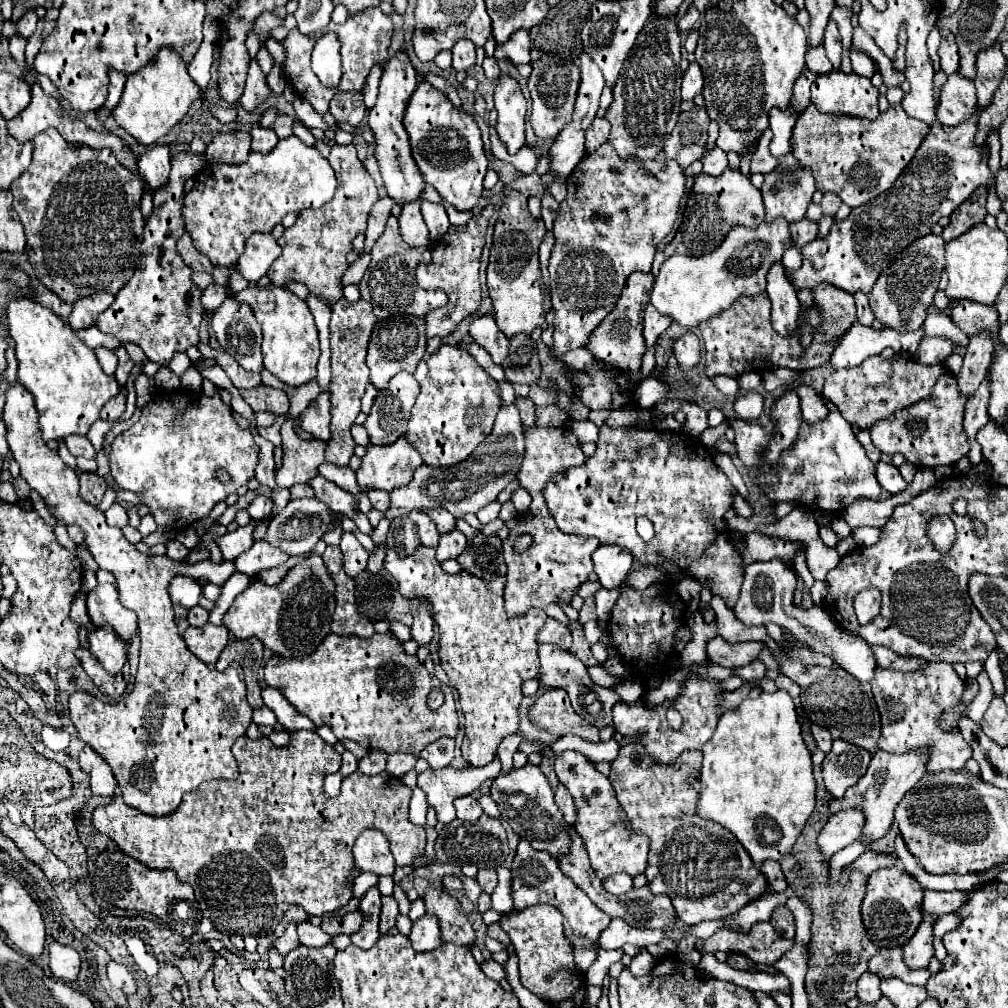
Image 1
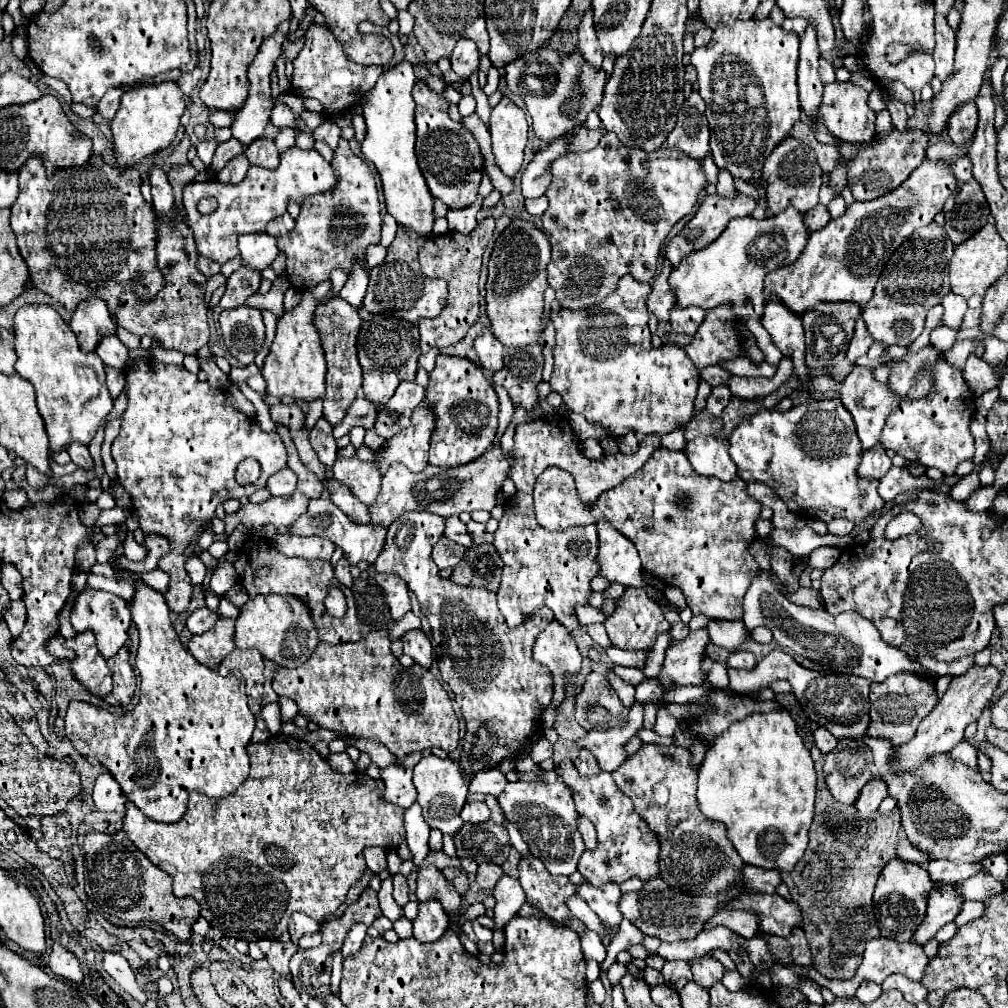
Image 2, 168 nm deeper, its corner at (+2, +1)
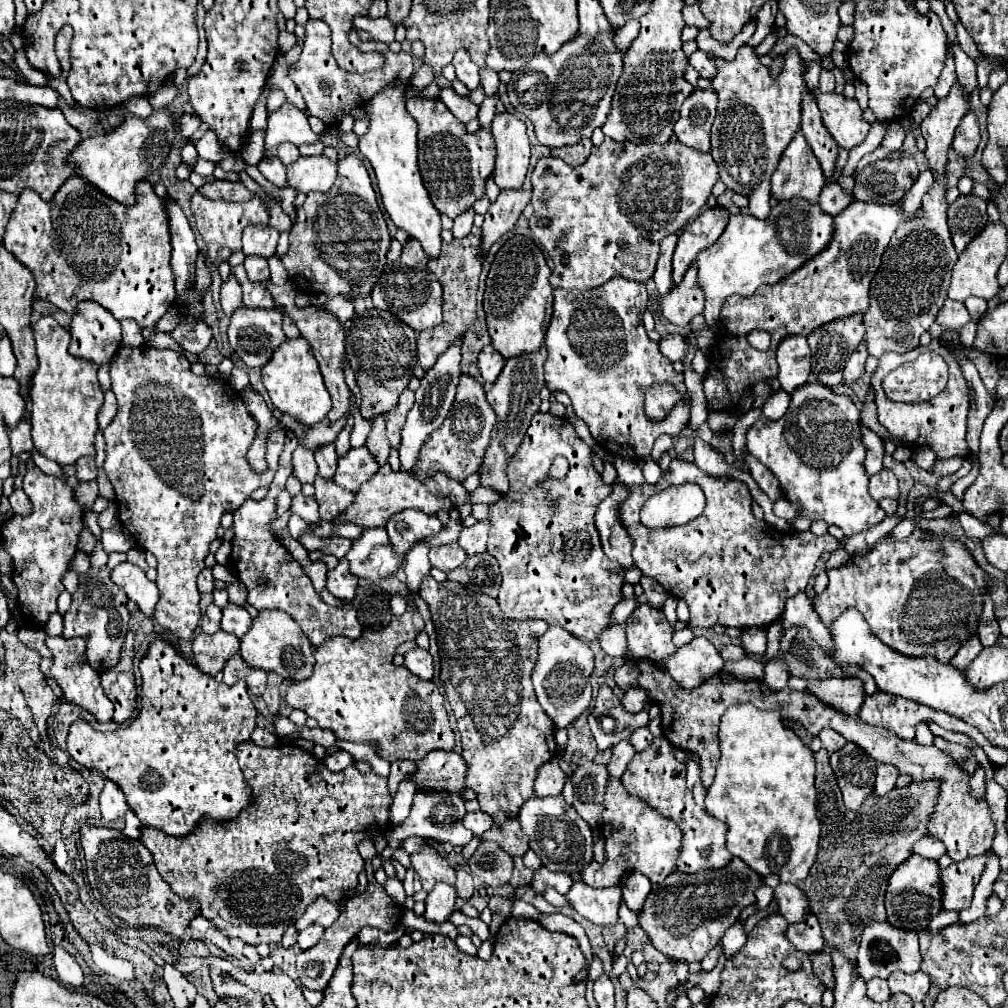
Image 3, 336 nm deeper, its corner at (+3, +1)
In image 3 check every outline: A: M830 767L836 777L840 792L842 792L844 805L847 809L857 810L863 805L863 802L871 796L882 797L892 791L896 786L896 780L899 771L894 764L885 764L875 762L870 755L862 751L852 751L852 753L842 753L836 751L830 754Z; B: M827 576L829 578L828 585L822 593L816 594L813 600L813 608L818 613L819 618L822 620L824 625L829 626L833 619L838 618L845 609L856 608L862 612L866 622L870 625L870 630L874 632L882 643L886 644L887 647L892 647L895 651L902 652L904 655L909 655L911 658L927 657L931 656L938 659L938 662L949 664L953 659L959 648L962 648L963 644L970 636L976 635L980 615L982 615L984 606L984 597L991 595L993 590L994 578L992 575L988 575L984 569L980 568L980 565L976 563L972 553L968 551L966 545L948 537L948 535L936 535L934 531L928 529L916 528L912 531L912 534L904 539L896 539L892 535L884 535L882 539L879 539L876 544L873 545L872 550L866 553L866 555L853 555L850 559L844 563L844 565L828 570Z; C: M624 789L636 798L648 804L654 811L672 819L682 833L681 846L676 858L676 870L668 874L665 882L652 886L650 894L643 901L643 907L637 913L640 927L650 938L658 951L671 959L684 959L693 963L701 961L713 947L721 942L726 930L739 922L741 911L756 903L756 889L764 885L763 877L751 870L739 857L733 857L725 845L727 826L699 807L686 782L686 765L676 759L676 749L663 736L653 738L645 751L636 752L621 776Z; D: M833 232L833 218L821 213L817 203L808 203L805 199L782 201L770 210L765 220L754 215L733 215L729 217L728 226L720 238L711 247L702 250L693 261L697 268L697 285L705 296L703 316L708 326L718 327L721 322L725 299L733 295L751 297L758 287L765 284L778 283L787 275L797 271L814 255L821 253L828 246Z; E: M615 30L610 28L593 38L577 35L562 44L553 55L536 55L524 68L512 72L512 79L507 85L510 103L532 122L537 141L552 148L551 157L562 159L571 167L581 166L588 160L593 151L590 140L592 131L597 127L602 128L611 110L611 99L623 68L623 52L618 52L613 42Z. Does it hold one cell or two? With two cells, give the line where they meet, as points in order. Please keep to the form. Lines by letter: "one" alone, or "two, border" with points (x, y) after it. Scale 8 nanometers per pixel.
A: two, border (877, 764), (871, 791), (872, 795)
B: one
C: two, border (732, 855), (729, 862), (722, 867), (707, 869), (694, 874), (675, 870)
D: one
E: two, border (589, 138), (584, 137), (571, 144), (554, 146), (552, 148)

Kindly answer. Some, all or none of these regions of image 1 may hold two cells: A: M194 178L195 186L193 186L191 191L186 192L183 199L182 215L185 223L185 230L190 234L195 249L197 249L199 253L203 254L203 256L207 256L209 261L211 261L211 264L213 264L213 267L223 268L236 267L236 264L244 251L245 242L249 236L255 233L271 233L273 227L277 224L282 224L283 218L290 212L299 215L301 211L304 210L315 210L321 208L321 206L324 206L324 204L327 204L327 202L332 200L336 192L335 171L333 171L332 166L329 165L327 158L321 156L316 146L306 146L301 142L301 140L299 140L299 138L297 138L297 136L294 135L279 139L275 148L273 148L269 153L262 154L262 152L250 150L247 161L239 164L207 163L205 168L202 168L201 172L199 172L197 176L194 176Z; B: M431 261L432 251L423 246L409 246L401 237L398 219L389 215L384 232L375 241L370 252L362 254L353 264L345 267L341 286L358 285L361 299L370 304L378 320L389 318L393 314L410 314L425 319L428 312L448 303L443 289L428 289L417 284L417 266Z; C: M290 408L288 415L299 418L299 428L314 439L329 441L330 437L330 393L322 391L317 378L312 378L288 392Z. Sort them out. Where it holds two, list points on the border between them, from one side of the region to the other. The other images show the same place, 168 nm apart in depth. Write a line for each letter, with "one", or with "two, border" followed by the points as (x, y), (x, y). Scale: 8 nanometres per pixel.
A: one
B: two, border (370, 252), (370, 262), (358, 284)
C: two, border (321, 390), (309, 403), (297, 415)

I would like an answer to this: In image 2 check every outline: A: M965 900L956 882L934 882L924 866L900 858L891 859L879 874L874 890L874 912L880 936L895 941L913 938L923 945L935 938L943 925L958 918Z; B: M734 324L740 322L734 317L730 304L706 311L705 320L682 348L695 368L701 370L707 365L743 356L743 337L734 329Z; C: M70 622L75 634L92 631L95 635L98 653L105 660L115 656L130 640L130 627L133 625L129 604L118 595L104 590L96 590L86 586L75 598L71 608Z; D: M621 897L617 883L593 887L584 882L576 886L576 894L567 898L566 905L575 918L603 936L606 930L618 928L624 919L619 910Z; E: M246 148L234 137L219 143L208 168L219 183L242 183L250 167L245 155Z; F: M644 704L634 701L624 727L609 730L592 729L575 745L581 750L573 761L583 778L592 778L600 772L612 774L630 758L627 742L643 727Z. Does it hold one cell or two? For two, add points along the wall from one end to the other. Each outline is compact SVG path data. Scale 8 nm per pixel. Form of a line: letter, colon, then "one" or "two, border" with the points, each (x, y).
A: two, border (934, 882), (928, 892), (927, 910), (912, 937)
B: one
C: one
D: two, border (576, 894), (596, 914), (599, 922), (606, 929)
E: two, border (243, 155), (240, 154), (231, 158), (214, 175)
F: two, border (581, 750), (585, 749), (590, 752), (598, 763), (600, 771)

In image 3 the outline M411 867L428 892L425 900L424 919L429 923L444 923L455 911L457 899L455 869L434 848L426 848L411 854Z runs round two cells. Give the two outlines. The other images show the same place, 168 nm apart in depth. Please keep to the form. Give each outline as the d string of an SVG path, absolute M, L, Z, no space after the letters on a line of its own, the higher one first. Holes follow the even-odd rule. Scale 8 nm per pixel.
M426 848L411 854L411 867L422 882L424 891L432 891L437 883L455 886L455 869L434 848Z
M437 883L432 891L428 892L425 900L424 919L429 923L444 923L450 919L455 911L454 902L457 899L455 886L447 883Z

